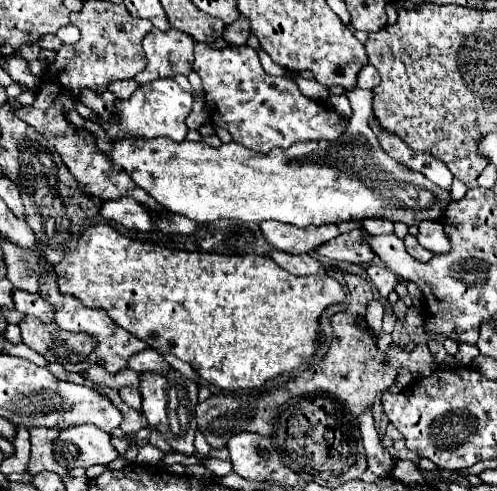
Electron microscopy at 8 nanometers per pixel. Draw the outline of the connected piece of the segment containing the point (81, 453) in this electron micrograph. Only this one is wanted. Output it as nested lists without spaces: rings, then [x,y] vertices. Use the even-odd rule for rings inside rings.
[[[80,425],[60,431],[54,447],[54,459],[66,469],[108,465],[118,457],[118,451],[110,443],[110,433],[96,425]]]

